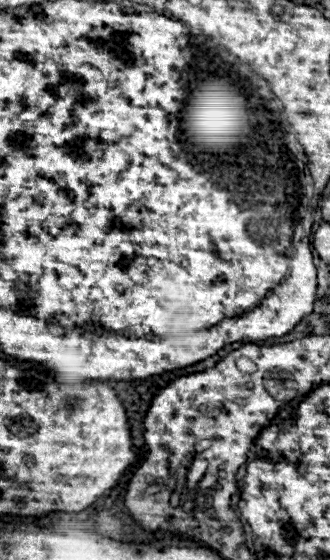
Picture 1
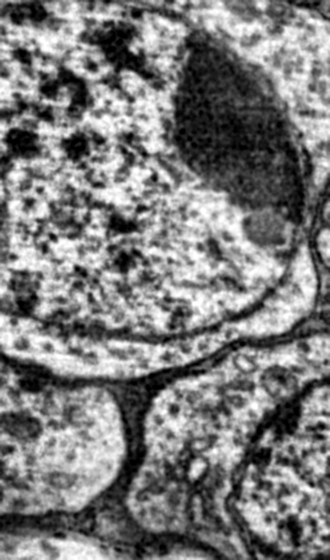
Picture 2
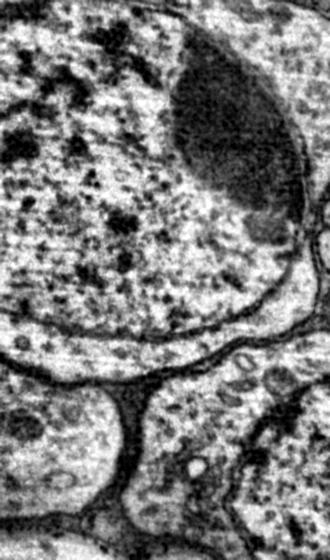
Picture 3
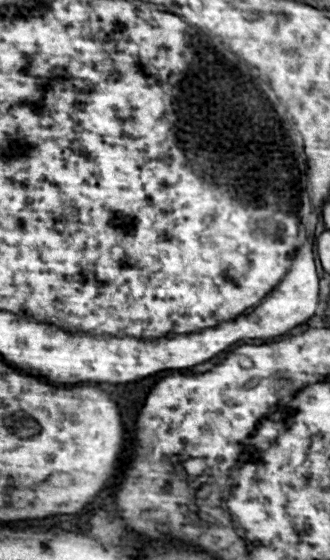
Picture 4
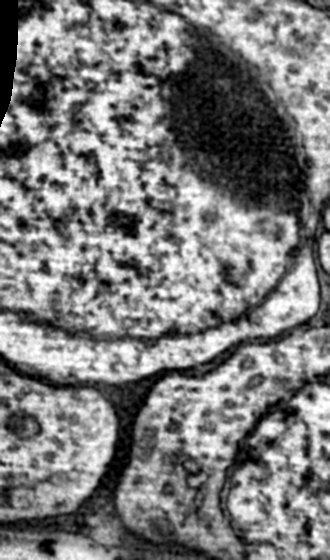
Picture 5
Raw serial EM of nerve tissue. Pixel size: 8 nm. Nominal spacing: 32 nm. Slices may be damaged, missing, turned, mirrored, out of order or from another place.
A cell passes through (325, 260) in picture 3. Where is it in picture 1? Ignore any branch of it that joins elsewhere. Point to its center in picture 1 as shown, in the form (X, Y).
(329, 240)

